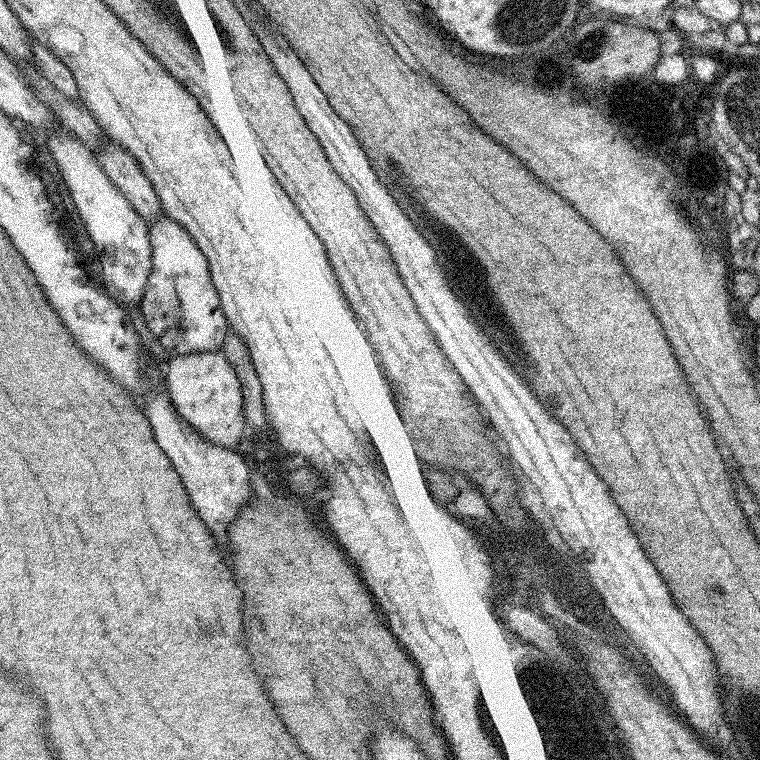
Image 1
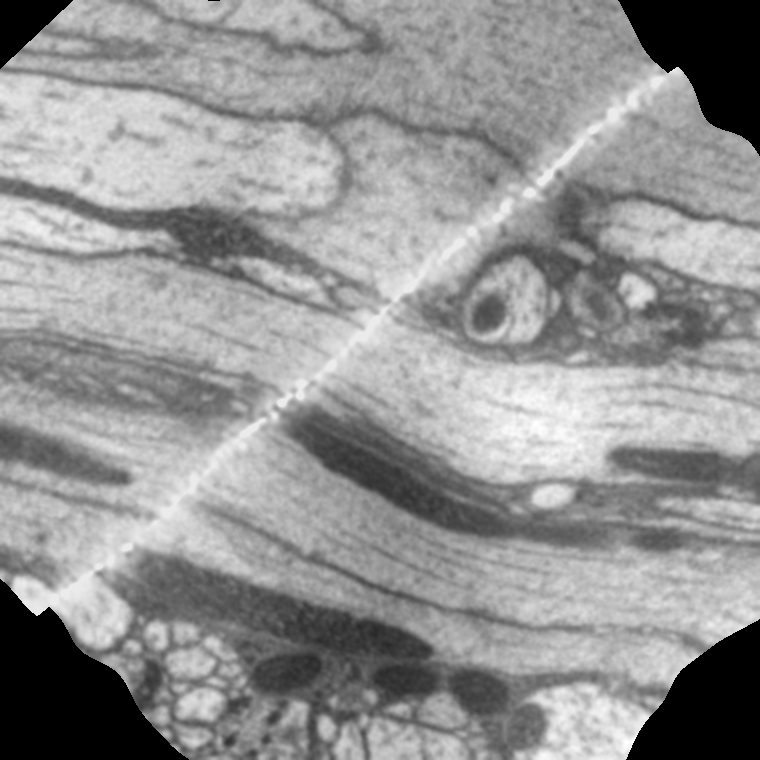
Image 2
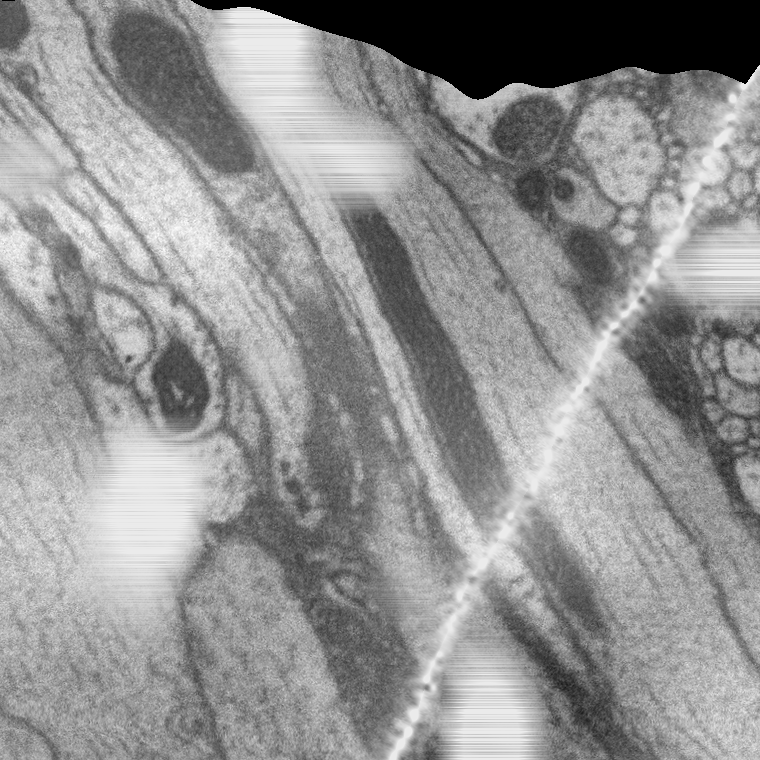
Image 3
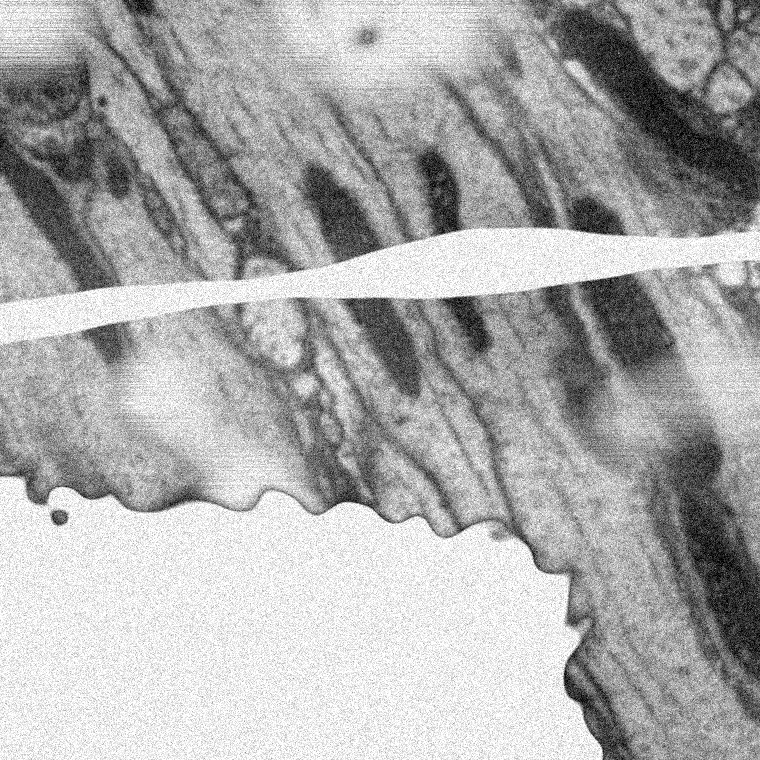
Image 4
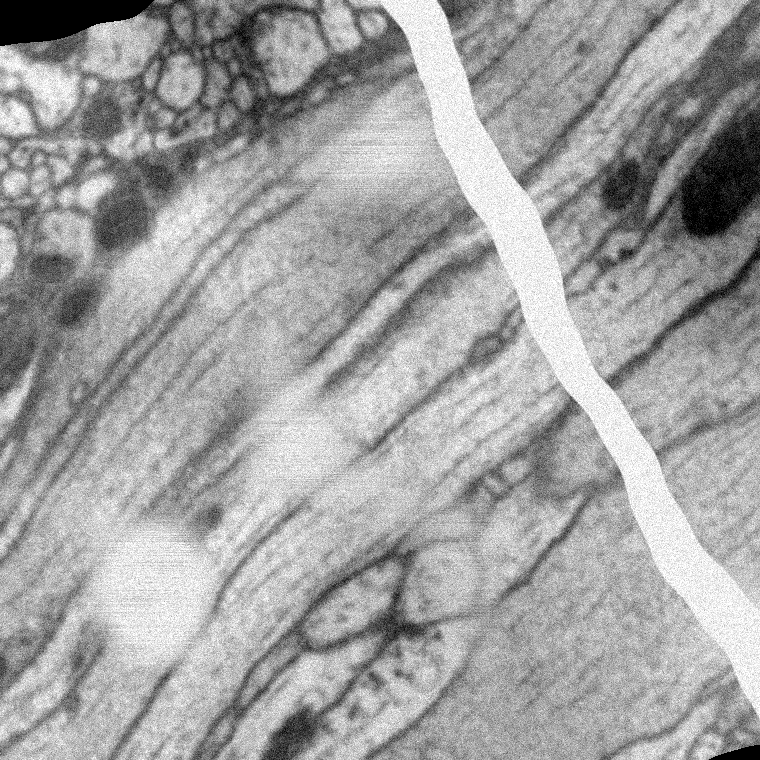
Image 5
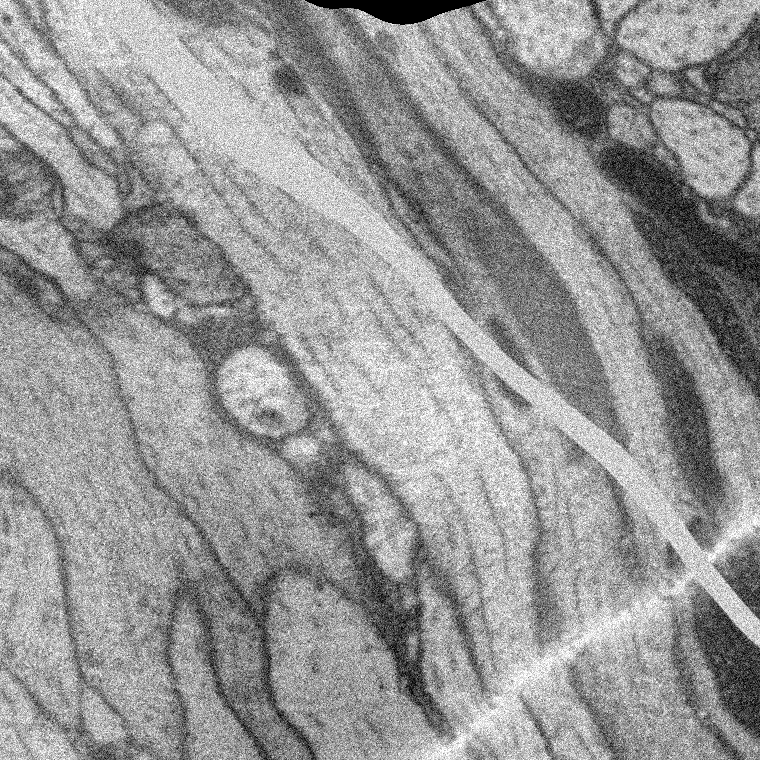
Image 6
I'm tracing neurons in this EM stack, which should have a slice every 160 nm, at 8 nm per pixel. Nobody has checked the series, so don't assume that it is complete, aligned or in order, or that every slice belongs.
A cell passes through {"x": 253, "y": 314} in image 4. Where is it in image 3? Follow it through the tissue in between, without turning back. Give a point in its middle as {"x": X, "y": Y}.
{"x": 216, "y": 475}

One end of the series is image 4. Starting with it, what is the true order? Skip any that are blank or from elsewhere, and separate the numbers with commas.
4, 6, 2, 3, 1, 5

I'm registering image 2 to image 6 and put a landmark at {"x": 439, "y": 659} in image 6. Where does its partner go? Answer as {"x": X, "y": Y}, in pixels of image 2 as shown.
{"x": 176, "y": 251}

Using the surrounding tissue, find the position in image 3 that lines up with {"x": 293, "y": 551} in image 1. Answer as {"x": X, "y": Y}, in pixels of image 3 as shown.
{"x": 268, "y": 652}

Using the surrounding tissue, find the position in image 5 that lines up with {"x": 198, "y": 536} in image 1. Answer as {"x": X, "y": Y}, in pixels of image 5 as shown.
{"x": 545, "y": 557}

